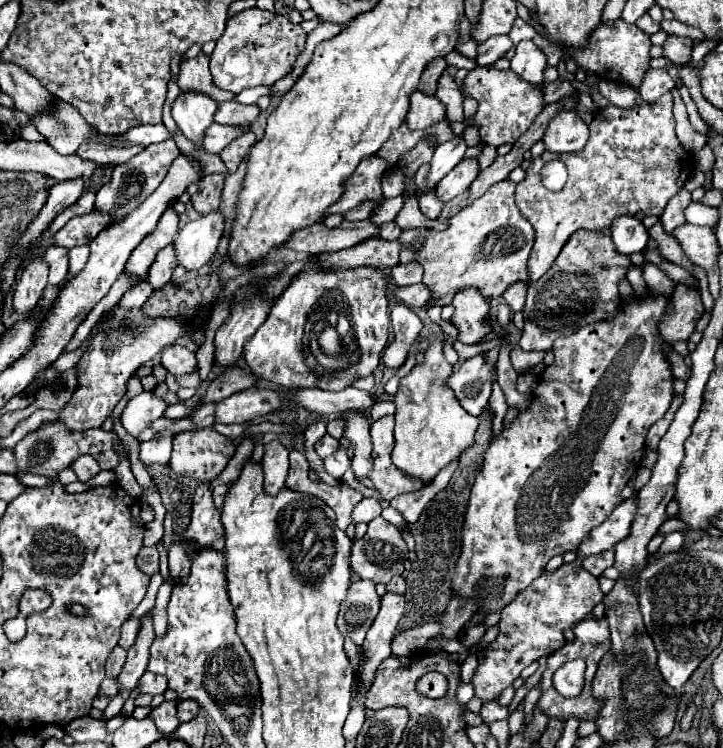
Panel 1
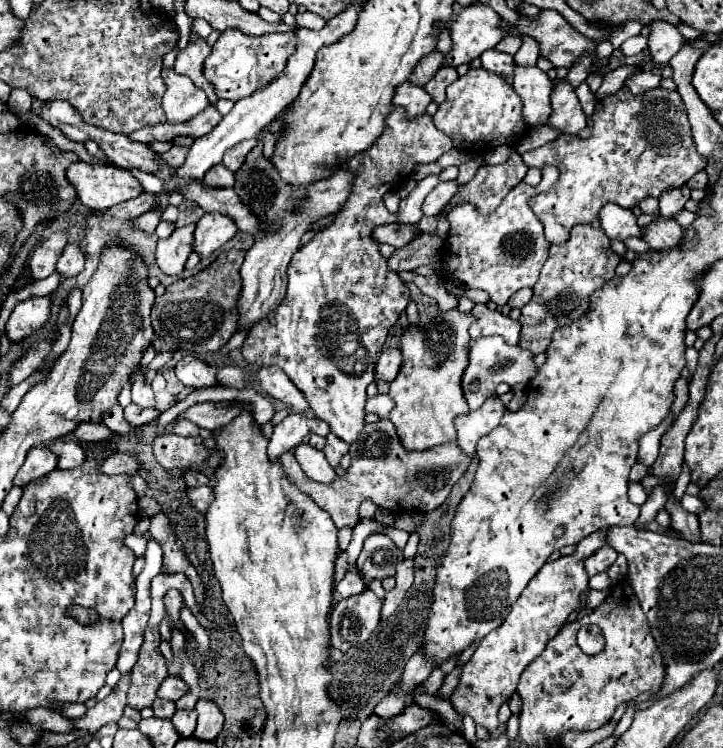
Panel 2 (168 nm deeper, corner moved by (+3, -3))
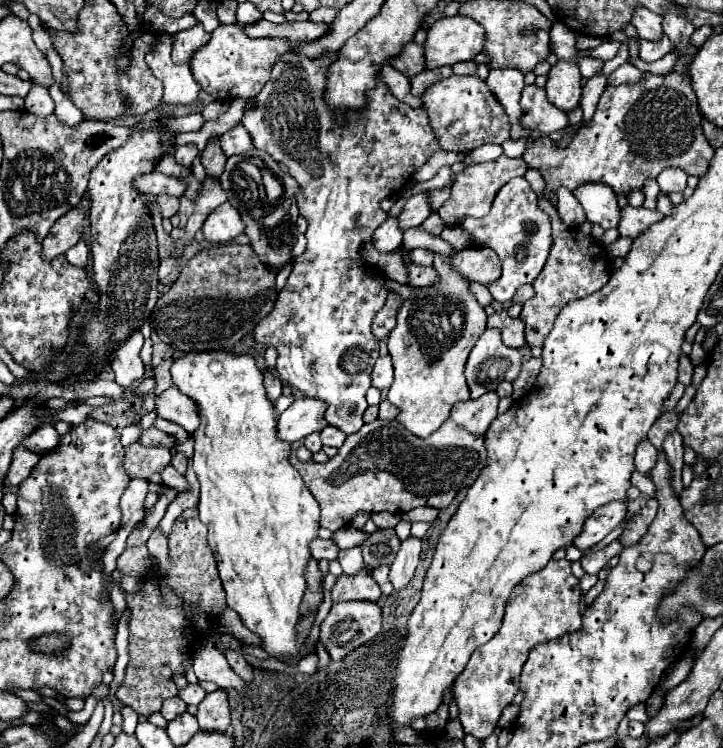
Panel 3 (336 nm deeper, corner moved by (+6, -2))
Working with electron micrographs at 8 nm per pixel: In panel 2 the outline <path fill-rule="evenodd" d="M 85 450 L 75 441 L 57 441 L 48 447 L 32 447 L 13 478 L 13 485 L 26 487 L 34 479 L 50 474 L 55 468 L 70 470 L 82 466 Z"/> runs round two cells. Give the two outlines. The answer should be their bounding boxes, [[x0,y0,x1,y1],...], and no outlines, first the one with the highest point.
[[46,441,85,470],[13,446,57,487]]

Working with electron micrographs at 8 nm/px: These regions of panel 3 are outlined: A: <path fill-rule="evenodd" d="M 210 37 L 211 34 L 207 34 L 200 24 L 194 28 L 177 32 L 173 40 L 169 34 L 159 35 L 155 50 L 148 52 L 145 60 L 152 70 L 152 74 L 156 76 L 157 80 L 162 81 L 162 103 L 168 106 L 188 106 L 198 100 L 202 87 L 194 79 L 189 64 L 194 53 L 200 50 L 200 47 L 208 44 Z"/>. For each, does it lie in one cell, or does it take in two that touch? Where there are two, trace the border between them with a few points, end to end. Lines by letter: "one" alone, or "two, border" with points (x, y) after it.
A: two, border (173, 40), (170, 58), (176, 63), (188, 64)

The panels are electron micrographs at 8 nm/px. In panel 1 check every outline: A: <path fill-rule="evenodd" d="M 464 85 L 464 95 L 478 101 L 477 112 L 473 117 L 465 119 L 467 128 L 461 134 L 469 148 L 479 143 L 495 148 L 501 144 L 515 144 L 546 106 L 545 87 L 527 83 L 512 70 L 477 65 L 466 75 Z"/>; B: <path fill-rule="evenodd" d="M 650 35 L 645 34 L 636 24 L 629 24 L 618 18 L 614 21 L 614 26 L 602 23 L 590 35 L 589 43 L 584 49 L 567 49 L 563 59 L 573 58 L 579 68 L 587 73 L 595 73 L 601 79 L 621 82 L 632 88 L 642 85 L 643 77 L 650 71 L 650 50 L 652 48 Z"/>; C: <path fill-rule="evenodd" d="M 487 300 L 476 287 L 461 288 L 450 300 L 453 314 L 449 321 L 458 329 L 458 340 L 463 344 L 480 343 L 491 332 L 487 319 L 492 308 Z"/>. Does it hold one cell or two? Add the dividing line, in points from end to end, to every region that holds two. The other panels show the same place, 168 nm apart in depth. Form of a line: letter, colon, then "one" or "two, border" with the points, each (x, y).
A: two, border (467, 126), (475, 124), (478, 127), (478, 136), (481, 142)
B: one
C: one

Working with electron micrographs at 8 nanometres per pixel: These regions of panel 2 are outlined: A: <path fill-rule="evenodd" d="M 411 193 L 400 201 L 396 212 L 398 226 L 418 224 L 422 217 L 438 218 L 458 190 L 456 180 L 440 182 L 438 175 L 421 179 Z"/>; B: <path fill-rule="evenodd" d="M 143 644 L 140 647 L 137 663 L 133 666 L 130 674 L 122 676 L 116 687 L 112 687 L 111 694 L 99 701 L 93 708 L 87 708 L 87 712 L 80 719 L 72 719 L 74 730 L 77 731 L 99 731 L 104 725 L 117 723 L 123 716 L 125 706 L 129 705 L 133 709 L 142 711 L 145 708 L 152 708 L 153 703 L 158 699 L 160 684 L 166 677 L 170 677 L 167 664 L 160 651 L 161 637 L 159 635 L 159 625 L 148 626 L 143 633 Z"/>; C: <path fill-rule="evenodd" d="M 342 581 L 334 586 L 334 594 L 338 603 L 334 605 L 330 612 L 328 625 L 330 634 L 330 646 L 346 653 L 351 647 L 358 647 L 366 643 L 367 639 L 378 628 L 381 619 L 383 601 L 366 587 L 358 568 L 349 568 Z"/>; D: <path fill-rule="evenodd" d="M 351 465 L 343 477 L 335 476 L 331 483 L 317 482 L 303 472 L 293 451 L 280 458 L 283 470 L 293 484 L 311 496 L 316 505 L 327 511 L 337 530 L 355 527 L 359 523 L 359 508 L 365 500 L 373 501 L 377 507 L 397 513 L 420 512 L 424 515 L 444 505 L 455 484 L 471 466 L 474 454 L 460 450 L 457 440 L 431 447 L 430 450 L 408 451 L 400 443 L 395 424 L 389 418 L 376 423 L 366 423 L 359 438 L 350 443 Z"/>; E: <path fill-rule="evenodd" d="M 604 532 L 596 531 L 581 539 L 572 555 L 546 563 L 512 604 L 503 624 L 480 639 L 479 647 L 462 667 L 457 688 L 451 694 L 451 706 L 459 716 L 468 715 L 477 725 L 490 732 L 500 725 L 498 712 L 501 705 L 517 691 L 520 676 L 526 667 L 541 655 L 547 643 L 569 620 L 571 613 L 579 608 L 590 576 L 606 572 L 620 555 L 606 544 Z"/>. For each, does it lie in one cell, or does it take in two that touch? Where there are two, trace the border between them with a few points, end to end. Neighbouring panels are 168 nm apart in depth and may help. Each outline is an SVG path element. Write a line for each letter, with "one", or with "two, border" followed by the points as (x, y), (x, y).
A: two, border (440, 182), (422, 200), (420, 211), (424, 216)
B: two, border (130, 674), (125, 698), (127, 704)
C: two, border (367, 588), (359, 594), (338, 599)
D: one
E: two, border (605, 543), (583, 563), (585, 570), (590, 575)

